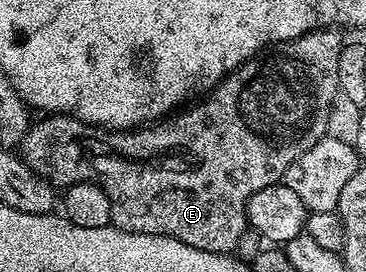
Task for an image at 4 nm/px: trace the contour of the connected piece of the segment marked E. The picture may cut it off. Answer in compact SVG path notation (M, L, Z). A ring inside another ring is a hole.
M319 28L309 30L304 36L294 38L290 42L280 42L276 46L271 46L265 52L249 58L243 66L238 66L227 74L213 90L201 99L203 102L199 106L194 106L191 110L183 109L165 120L155 120L133 130L107 130L104 126L89 126L87 122L82 121L81 117L75 116L73 113L51 113L49 116L39 117L42 119L39 122L37 119L22 138L20 157L55 188L65 188L77 182L94 182L100 188L104 188L104 192L108 192L108 200L112 200L112 225L116 230L133 234L159 234L180 240L192 248L200 248L204 252L233 255L237 251L234 249L242 242L242 233L247 233L248 230L246 221L248 200L252 200L252 196L256 196L256 192L260 192L260 188L279 185L285 179L290 165L301 154L308 152L308 148L312 148L312 144L327 137L326 125L330 122L330 109L333 108L334 101L339 101L340 98L336 71L344 45L342 34L343 31L338 28Z

